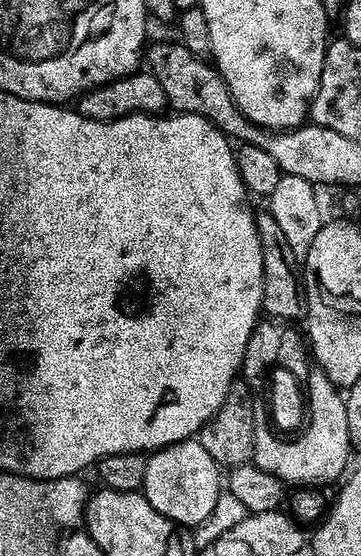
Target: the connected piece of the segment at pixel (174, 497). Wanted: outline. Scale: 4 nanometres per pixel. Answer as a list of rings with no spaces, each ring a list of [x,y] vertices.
[[[199,438],[183,439],[148,455],[142,493],[158,513],[192,529],[203,523],[214,510],[222,490],[222,468],[202,449]]]

